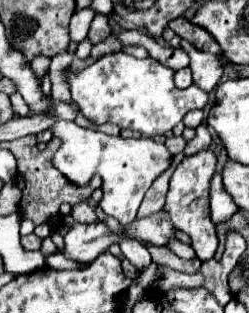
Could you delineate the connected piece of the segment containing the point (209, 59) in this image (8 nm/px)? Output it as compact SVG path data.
M182 40L180 46L190 56L190 70L194 74L194 84L198 84L206 92L214 90L224 74L224 66L228 64L228 60L224 56L200 52L200 50L192 48L192 44L188 44L186 40Z

